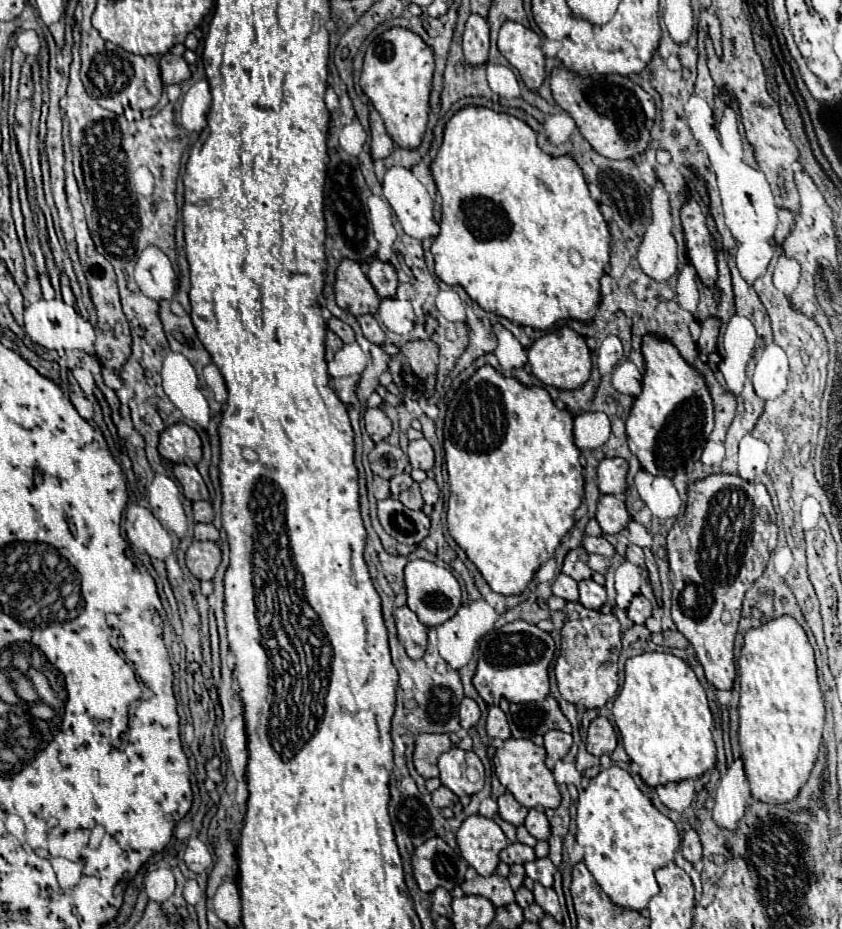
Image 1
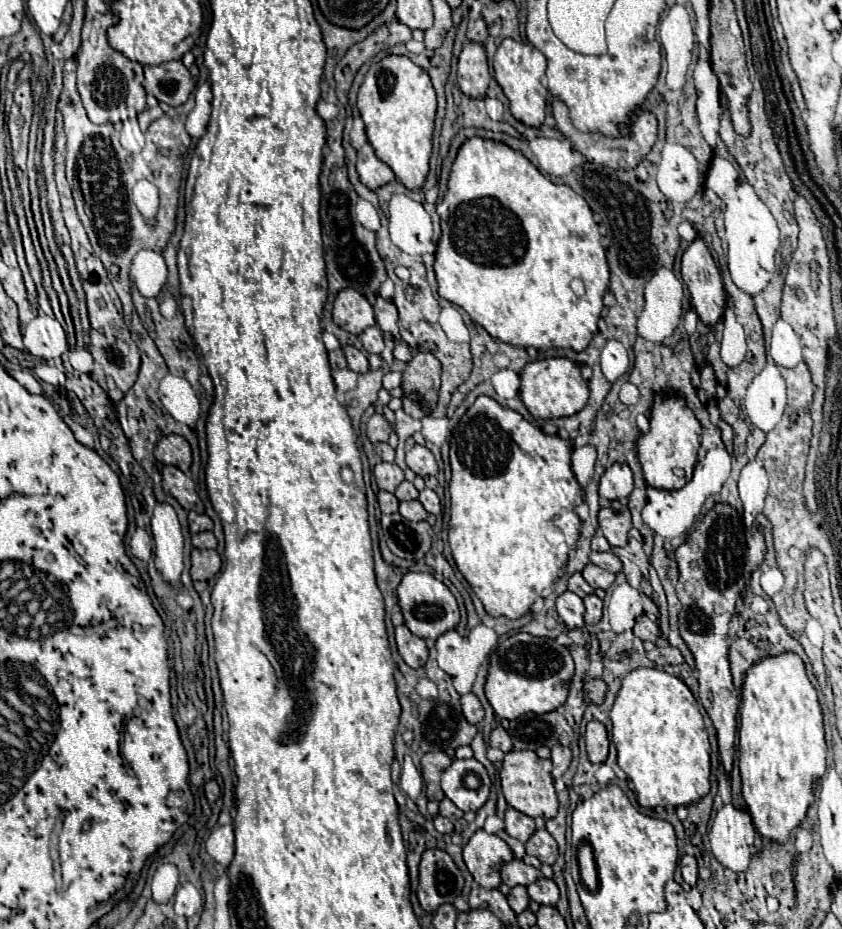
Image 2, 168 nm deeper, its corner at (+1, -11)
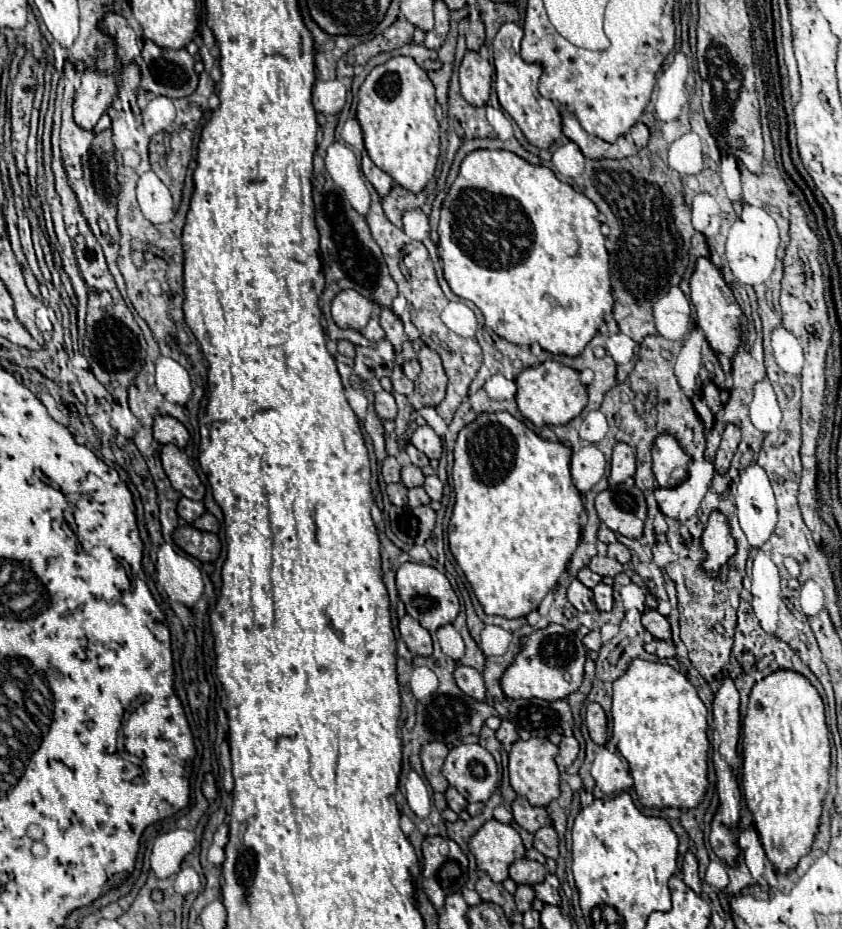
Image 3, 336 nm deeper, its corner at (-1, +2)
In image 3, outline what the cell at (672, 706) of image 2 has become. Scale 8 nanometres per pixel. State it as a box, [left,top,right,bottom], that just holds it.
[612,659,708,807]

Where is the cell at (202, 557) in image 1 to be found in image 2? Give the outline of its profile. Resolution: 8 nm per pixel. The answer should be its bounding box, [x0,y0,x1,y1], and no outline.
[192,550,220,580]

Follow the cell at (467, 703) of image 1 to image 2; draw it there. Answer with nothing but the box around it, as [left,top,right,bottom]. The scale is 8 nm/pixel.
[460,692,484,724]

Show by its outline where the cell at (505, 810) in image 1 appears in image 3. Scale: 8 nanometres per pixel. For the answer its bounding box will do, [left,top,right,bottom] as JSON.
[512,797,552,833]

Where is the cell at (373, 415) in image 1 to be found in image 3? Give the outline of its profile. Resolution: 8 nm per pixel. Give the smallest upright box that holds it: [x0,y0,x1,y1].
[374,391,396,421]

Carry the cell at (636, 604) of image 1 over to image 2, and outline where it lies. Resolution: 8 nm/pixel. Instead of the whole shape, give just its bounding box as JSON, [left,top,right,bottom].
[634,614,660,642]

